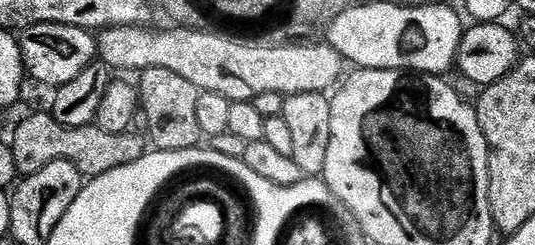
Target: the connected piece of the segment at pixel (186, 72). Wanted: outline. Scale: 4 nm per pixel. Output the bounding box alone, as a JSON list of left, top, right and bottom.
[98,26,346,102]

